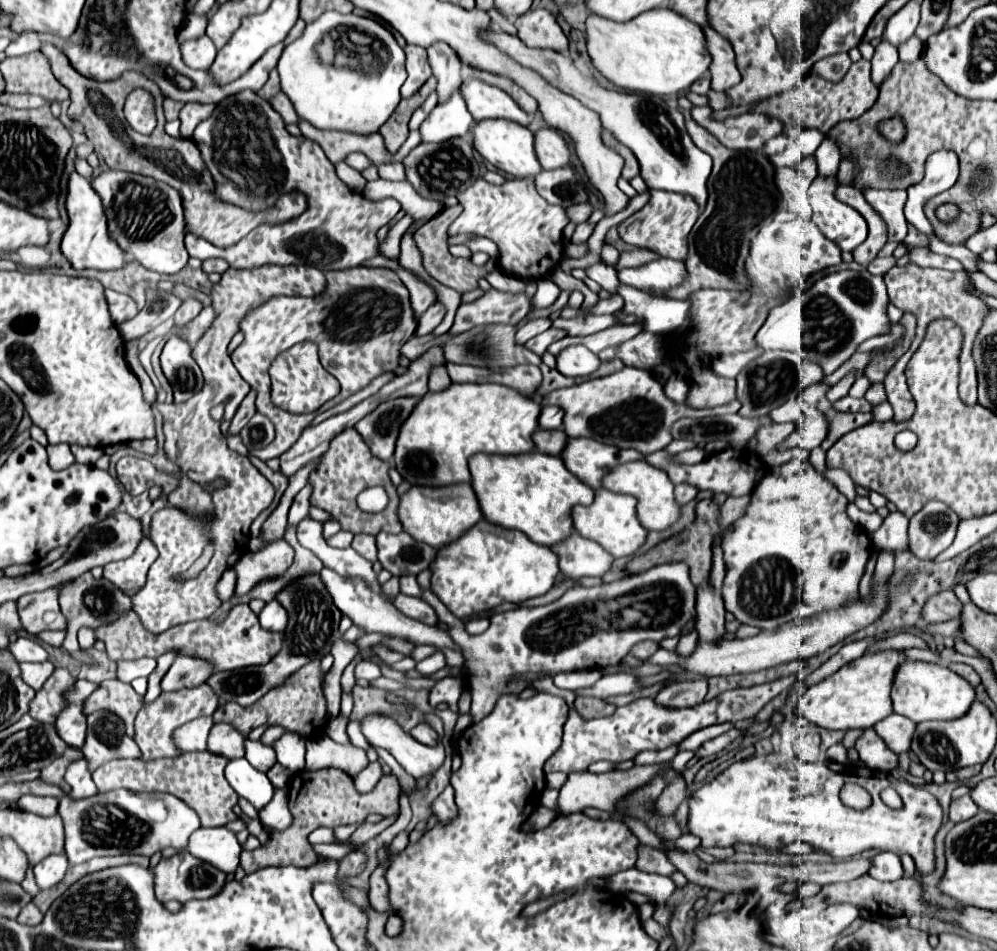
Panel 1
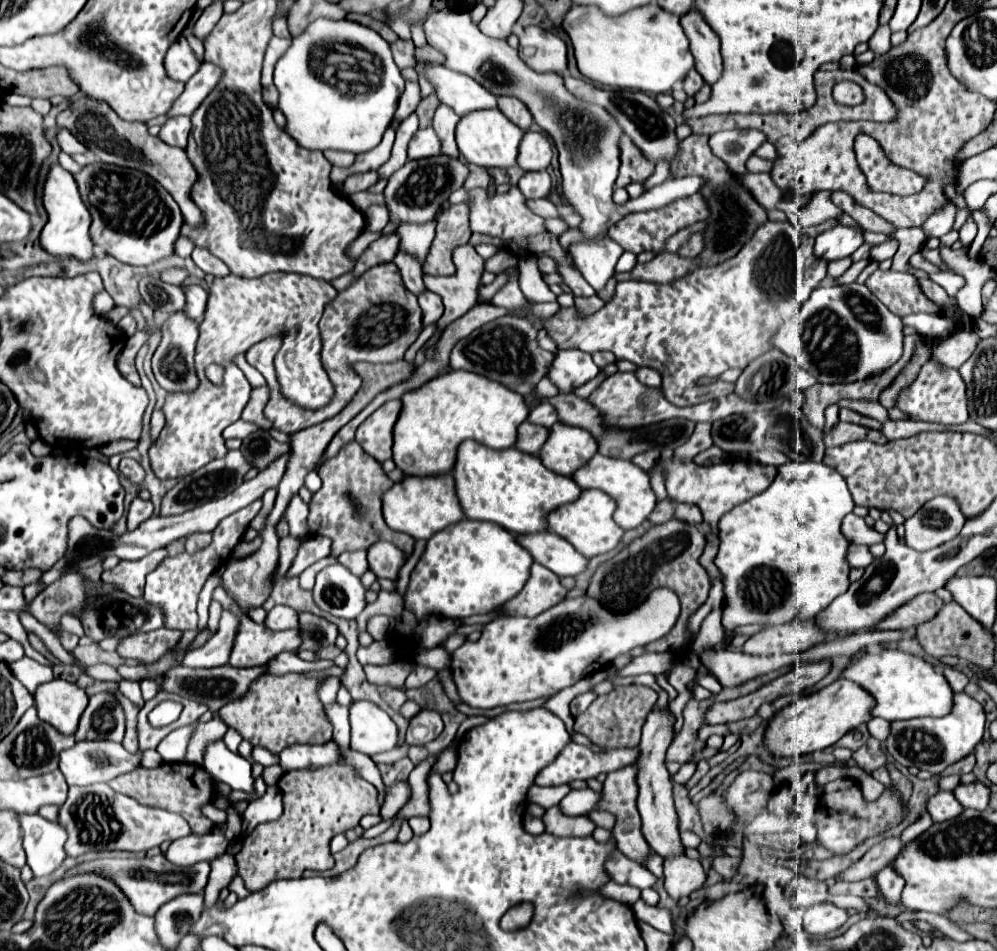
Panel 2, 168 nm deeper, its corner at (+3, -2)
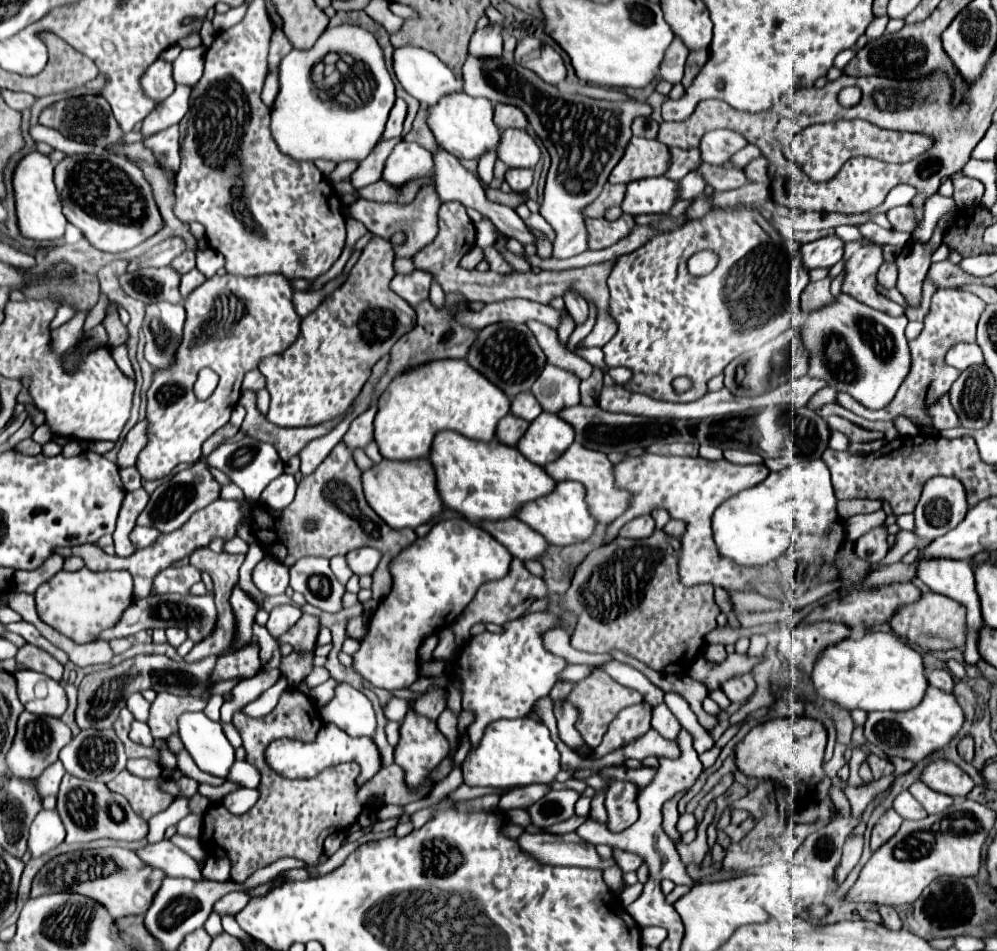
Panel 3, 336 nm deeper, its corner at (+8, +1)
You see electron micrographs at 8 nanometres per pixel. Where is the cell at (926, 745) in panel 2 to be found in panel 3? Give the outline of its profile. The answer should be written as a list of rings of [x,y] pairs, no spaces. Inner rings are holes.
[[[928,687],[926,697],[922,699],[922,703],[916,709],[902,711],[902,713],[874,711],[870,715],[855,709],[851,711],[851,716],[854,719],[854,725],[866,723],[864,725],[866,739],[872,745],[876,745],[886,757],[902,757],[902,759],[910,759],[914,763],[920,763],[924,757],[950,745],[950,741],[960,733],[960,729],[966,721],[966,715],[964,715],[960,703],[956,701],[956,697],[938,687]]]

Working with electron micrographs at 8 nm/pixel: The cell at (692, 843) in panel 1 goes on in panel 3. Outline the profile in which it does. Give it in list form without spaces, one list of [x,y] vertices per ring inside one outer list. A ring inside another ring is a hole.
[[[682,813],[680,817],[678,817],[678,823],[676,823],[676,829],[678,829],[678,833],[680,835],[684,835],[690,829],[694,829],[696,827],[696,817],[692,815],[692,813]]]

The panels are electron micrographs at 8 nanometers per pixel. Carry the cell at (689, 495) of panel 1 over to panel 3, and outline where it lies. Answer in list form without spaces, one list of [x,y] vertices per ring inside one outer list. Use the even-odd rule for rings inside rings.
[[[640,515],[632,521],[628,521],[620,529],[620,535],[628,537],[628,539],[644,539],[644,537],[650,537],[654,529],[656,529],[656,523],[654,523],[652,515]]]

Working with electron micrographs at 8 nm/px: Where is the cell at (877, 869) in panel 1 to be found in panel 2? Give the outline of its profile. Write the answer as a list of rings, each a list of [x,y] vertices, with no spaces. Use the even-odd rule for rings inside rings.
[[[885,866],[879,874],[877,874],[877,884],[879,884],[879,890],[883,894],[883,898],[889,902],[889,904],[897,904],[899,902],[899,896],[901,896],[901,890],[903,890],[903,880],[899,874],[893,872],[893,868]]]

